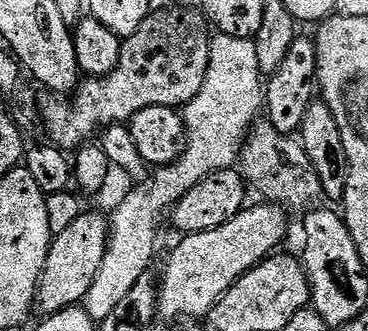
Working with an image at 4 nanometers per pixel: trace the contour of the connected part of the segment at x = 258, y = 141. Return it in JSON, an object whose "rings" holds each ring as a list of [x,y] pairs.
{"rings":[[[256,123],[251,126],[247,140],[243,142],[241,172],[243,180],[254,192],[256,189],[263,196],[260,198],[264,202],[278,205],[287,211],[292,211],[291,209],[310,210],[316,204],[314,201],[323,197],[321,179],[317,179],[317,171],[313,163],[309,163],[309,155],[305,155],[302,144],[294,136],[279,133],[269,123]]]}

